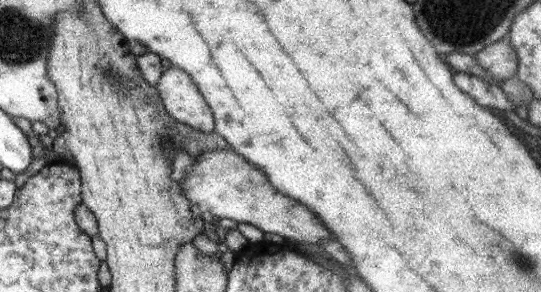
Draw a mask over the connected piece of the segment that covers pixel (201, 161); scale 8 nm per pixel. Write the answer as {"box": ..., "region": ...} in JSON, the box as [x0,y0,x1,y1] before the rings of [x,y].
{"box":[180,150,333,244],"region":[[[234,150],[206,151],[195,158],[180,184],[184,198],[218,218],[252,224],[265,232],[280,234],[298,244],[322,244],[333,240],[327,226],[301,202],[280,194],[260,168],[240,157]]]}

